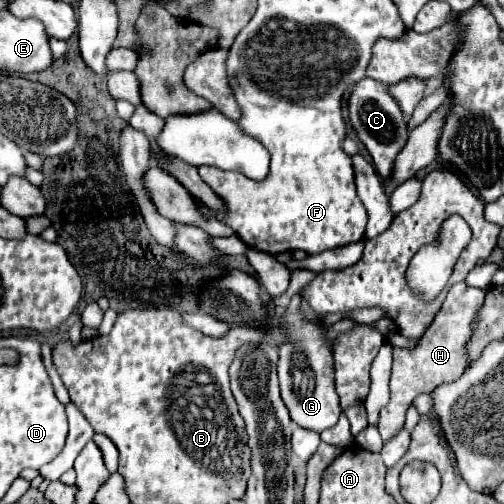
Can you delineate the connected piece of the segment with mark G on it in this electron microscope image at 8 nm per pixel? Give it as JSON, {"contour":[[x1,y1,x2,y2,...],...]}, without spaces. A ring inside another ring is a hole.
{"contour":[[294,295,286,311,286,321,290,325,290,343,284,343,280,347,280,361,278,361,280,391,282,391,282,401,286,403,290,419,294,423,302,429,322,433,324,429,334,427,340,415,338,395,334,391,334,361,330,349,324,343,322,329,308,321,302,321,298,307,300,307,300,295]]}

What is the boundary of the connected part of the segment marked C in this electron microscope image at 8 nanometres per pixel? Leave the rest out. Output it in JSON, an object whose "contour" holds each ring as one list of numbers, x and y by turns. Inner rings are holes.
{"contour":[[368,77,354,83,352,93,348,97,348,115,350,115,350,123,352,123,354,131,358,133,360,141,366,145,368,153,372,155,376,171,382,175,382,179,388,179,394,159,408,139,406,121,402,119,398,103,390,97,388,87,374,79,368,79]]}

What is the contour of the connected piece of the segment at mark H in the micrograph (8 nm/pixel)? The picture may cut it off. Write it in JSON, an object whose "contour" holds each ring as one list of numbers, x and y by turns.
{"contour":[[465,282,453,285,436,315,430,331,422,335,416,347,412,349,398,349,392,347,392,377,390,377,390,401,386,407,380,409,380,435,384,441,392,439,404,425,406,411,416,395,430,393,434,387,442,383,456,381,466,369,464,345,472,333,472,321,476,311,484,301,484,291,468,286]]}

